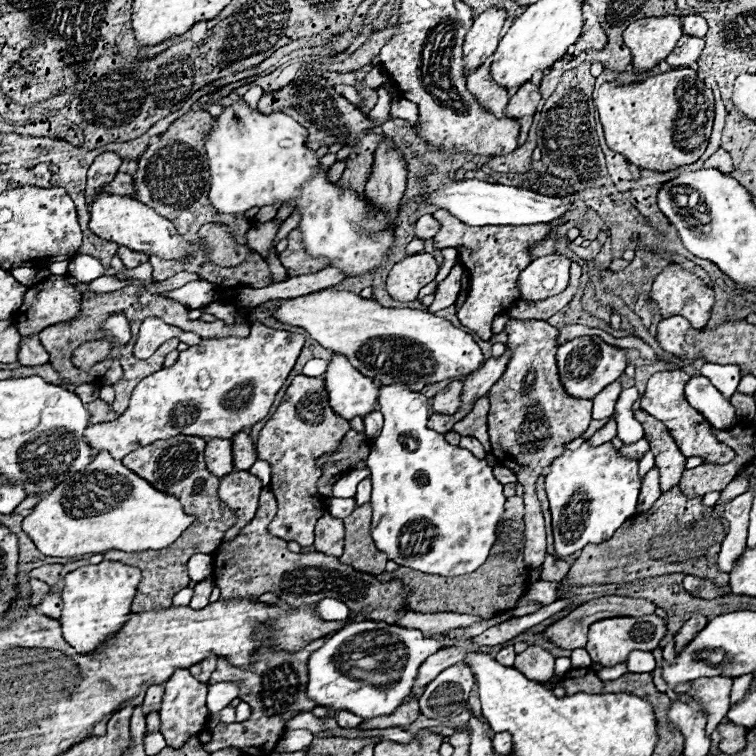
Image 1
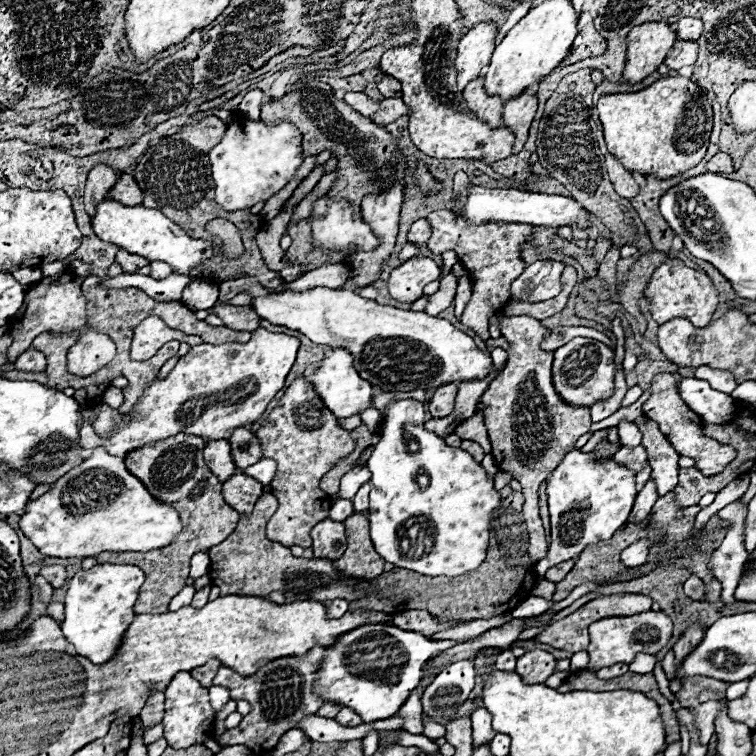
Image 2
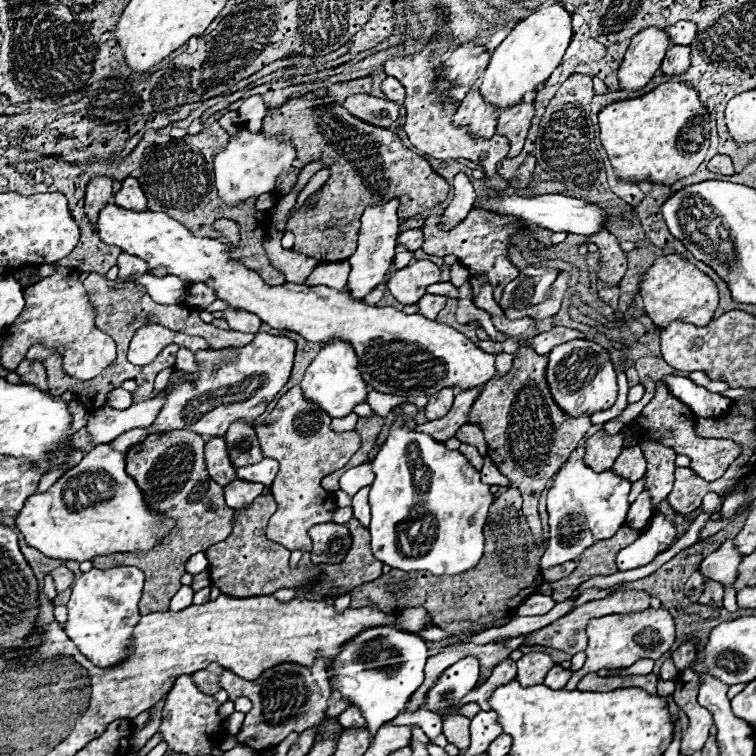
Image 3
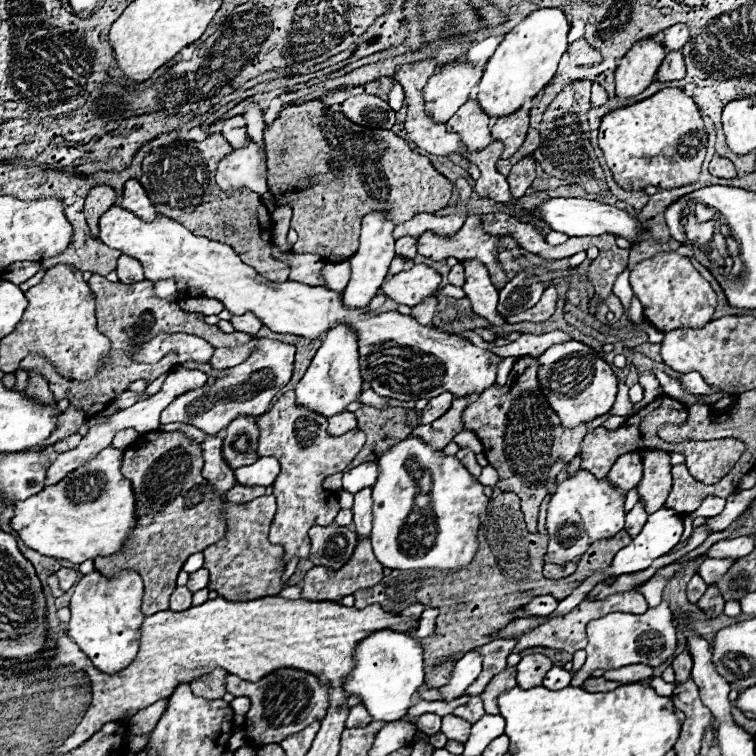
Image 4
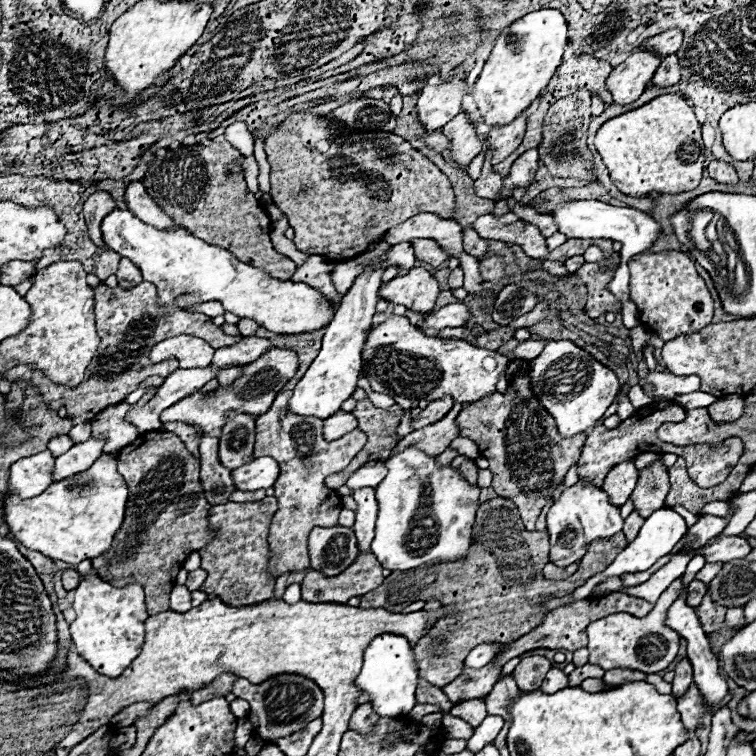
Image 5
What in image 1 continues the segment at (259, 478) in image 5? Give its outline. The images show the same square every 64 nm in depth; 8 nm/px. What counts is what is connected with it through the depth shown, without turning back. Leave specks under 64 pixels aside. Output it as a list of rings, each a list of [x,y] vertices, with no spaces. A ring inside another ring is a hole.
[[[258,460],[248,472],[252,472],[256,478],[260,478],[260,482],[264,484],[264,486],[268,486],[270,484],[270,464],[268,462],[264,462],[264,460]]]

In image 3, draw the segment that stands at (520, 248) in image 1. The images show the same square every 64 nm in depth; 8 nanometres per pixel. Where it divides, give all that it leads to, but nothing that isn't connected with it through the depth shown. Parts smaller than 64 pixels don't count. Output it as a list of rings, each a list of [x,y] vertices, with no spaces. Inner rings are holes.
[[[472,210],[464,222],[460,222],[454,230],[444,232],[438,226],[438,216],[428,216],[428,222],[424,226],[424,244],[422,250],[430,256],[448,256],[454,254],[466,268],[484,270],[484,276],[488,278],[488,284],[494,288],[494,298],[500,300],[502,290],[508,282],[512,282],[518,276],[518,268],[514,268],[506,256],[506,250],[510,248],[510,236],[518,234],[520,228],[516,228],[514,218],[496,218],[496,214],[484,214]]]

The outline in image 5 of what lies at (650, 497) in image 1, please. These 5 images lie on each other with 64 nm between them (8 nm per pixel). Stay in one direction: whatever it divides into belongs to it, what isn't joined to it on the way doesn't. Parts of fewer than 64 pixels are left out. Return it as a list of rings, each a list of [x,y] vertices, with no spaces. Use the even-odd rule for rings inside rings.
[[[632,512],[632,514],[626,518],[622,532],[624,532],[624,536],[626,536],[628,542],[632,542],[632,540],[636,538],[636,532],[640,530],[640,524],[644,524],[644,518],[638,516],[638,512]]]

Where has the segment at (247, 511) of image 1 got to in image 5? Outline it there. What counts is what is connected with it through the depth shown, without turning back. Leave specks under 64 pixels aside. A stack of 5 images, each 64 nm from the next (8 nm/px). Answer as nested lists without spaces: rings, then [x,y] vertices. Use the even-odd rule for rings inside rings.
[[[236,490],[230,496],[230,502],[238,502],[238,504],[242,504],[242,502],[256,502],[256,500],[264,500],[264,496],[266,496],[264,490],[258,490],[258,492],[240,492],[240,490]]]

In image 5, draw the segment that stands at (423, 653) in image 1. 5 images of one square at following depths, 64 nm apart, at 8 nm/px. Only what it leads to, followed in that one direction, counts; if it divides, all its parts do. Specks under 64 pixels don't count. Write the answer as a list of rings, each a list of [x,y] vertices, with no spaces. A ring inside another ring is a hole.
[[[382,634],[372,640],[372,644],[364,650],[364,666],[362,672],[356,678],[356,684],[370,694],[370,704],[374,706],[376,714],[380,716],[406,716],[416,700],[414,690],[418,684],[418,672],[416,672],[416,658],[414,650],[408,644],[404,636],[394,634]]]

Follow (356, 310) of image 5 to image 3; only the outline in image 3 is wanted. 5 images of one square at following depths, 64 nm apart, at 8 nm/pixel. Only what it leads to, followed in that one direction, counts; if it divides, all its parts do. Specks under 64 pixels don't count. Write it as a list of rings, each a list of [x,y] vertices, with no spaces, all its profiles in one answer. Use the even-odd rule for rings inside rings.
[[[390,200],[384,206],[372,206],[366,208],[362,214],[362,226],[360,226],[360,236],[358,236],[358,250],[348,258],[352,270],[348,278],[348,292],[354,300],[364,300],[368,292],[372,292],[378,284],[384,282],[384,274],[390,268],[390,262],[394,258],[394,248],[396,248],[396,238],[398,238],[398,226],[400,220],[396,216],[398,210],[398,200]],[[346,340],[326,342],[314,362],[308,366],[300,388],[304,392],[304,398],[320,406],[324,412],[328,412],[328,416],[342,418],[350,414],[356,404],[362,404],[366,400],[366,382],[358,372],[358,358],[354,348]]]

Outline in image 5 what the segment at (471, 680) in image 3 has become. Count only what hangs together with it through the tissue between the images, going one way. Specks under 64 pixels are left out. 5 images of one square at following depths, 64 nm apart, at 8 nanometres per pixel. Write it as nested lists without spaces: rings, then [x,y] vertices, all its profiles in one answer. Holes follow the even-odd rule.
[[[482,642],[482,644],[478,644],[478,646],[468,654],[468,658],[466,658],[466,662],[464,662],[464,670],[468,670],[468,668],[482,668],[482,666],[486,666],[496,654],[498,654],[498,646],[496,646],[494,642]]]

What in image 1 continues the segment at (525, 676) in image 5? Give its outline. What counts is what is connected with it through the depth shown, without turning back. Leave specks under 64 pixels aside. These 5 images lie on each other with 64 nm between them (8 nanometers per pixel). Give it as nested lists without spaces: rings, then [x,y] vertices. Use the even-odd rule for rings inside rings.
[[[528,646],[522,654],[516,656],[514,668],[518,672],[524,672],[530,680],[536,682],[548,682],[554,676],[554,656],[540,648],[540,646]]]

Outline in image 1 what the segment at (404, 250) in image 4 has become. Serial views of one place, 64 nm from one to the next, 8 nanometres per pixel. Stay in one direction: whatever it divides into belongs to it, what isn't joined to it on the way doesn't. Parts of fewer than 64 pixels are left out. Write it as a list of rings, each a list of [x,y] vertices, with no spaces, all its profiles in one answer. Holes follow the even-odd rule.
[[[424,214],[422,218],[418,218],[418,222],[414,226],[414,236],[422,238],[422,240],[428,240],[438,232],[438,228],[440,228],[440,224],[430,214]]]

